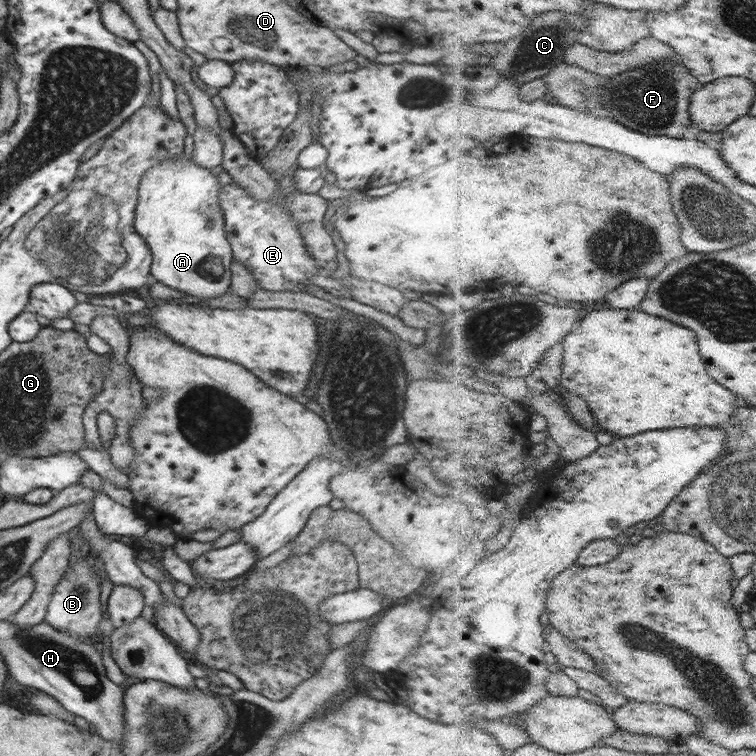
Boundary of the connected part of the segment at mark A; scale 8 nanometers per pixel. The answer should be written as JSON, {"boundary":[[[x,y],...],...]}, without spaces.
{"boundary":[[[183,152],[177,157],[162,160],[152,166],[138,188],[138,206],[134,219],[136,232],[144,238],[152,255],[152,281],[160,281],[170,288],[176,288],[197,298],[218,298],[230,289],[231,262],[233,251],[228,243],[224,230],[224,214],[220,208],[220,184],[216,176],[208,168],[194,164],[193,160]]]}

